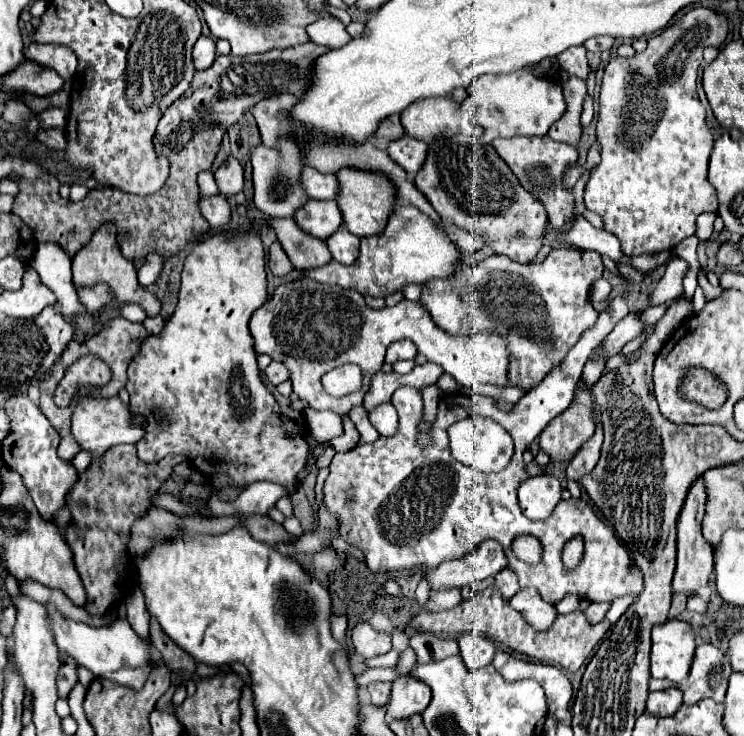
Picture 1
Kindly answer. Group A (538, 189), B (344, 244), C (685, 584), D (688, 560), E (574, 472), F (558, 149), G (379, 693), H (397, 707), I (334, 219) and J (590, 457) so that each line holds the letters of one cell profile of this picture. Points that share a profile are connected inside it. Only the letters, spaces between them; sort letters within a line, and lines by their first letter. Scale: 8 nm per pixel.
A F
B
C D
E J
G
H
I

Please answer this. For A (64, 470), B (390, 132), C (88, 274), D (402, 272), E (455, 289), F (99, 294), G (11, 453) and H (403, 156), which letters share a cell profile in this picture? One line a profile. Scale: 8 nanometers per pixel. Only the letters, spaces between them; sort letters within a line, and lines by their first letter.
A G
B
C
D
E
F
H

